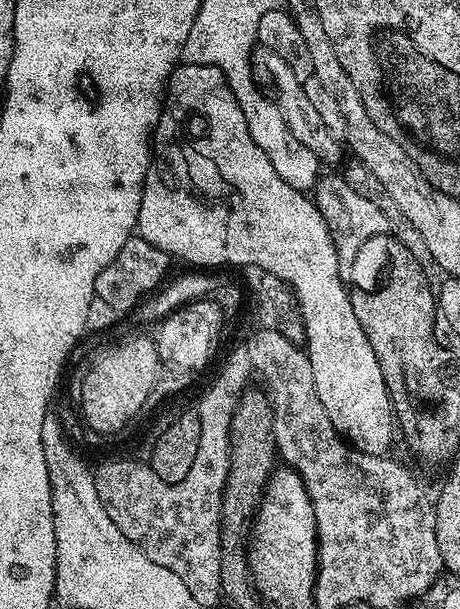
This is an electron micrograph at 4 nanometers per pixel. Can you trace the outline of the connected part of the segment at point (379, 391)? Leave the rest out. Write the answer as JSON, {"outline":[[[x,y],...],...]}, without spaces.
{"outline":[[[182,63],[169,78],[169,86],[163,97],[161,105],[161,117],[157,123],[157,130],[153,133],[151,145],[151,159],[149,161],[149,172],[145,175],[145,185],[141,191],[141,205],[139,206],[139,218],[137,219],[136,231],[151,246],[163,250],[171,258],[177,256],[186,260],[189,264],[201,270],[221,270],[224,264],[234,264],[237,270],[247,266],[261,266],[263,270],[275,275],[287,284],[293,292],[297,301],[297,308],[301,314],[302,324],[305,327],[305,341],[303,347],[309,353],[311,362],[311,374],[315,374],[315,392],[319,394],[319,402],[323,402],[323,410],[327,410],[327,418],[335,426],[335,430],[352,447],[359,452],[366,452],[372,456],[384,456],[393,444],[393,432],[395,436],[395,417],[393,415],[393,404],[389,401],[389,391],[383,382],[383,370],[379,370],[379,362],[375,358],[375,350],[371,350],[371,342],[367,342],[367,334],[363,334],[363,326],[359,326],[359,318],[355,318],[353,303],[349,297],[350,289],[339,270],[339,258],[335,250],[335,242],[331,238],[331,230],[327,222],[323,222],[323,214],[319,214],[317,205],[306,193],[295,190],[275,174],[275,166],[267,159],[267,154],[255,146],[255,138],[251,138],[251,130],[247,130],[247,118],[243,118],[243,110],[239,110],[239,102],[235,102],[235,94],[223,74],[213,64],[187,64]]]}

